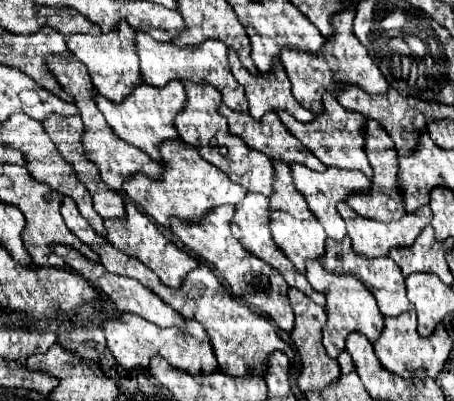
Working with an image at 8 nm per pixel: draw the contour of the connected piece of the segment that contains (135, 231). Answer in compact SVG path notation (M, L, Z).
M126 204L126 216L124 218L106 218L104 226L106 226L106 240L116 246L118 250L122 250L124 254L130 254L134 258L138 258L140 262L144 262L146 266L150 266L150 270L154 270L158 274L158 278L162 278L162 282L166 282L166 286L178 286L182 282L182 278L194 270L198 266L198 258L194 258L192 254L188 254L186 250L178 248L162 230L160 226L146 214L138 212L140 208L134 204Z

